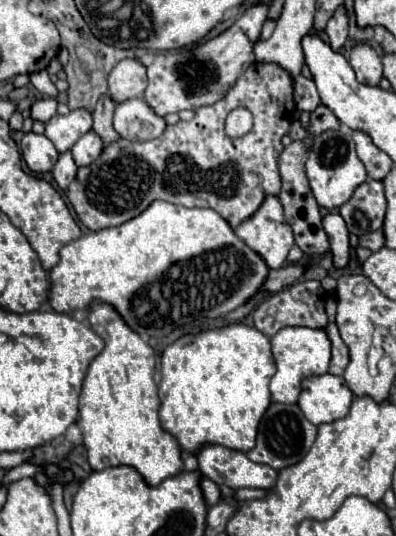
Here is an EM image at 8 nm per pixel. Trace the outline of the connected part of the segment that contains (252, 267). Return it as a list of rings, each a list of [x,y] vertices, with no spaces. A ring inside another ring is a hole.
[[[157,200],[145,212],[141,212],[137,218],[133,218],[133,220],[121,224],[121,226],[89,232],[89,234],[83,234],[81,238],[77,238],[75,242],[65,244],[59,250],[59,262],[49,270],[49,304],[51,304],[51,308],[55,312],[61,312],[61,314],[71,314],[75,310],[89,310],[89,302],[91,300],[97,300],[97,302],[103,302],[103,304],[111,304],[119,312],[119,316],[125,320],[125,324],[133,332],[137,332],[139,336],[163,338],[163,336],[171,334],[175,328],[197,320],[199,316],[203,316],[203,318],[217,318],[217,316],[223,316],[223,314],[235,310],[249,296],[253,296],[257,292],[257,288],[267,278],[267,272],[269,272],[269,268],[263,262],[263,258],[259,254],[255,254],[241,238],[237,238],[233,234],[231,226],[215,210],[209,210],[209,208],[185,208],[185,206],[175,206],[171,202],[165,202],[165,200]]]

